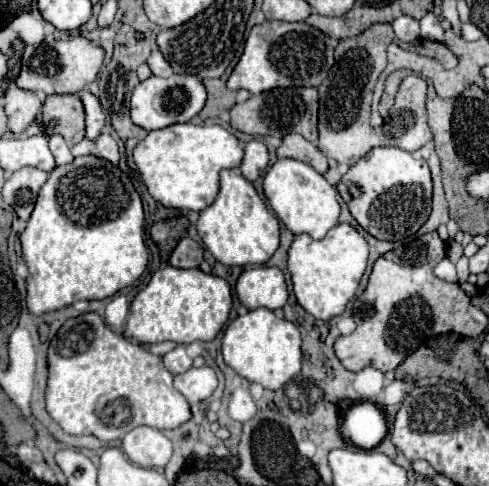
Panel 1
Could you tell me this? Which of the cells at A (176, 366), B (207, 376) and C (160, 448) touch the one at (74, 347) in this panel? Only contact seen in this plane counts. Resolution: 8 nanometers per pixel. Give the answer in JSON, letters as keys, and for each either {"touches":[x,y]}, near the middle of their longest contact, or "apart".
{"A":{"touches":[165,366]},"B":{"touches":[177,389]},"C":{"touches":[145,425]}}

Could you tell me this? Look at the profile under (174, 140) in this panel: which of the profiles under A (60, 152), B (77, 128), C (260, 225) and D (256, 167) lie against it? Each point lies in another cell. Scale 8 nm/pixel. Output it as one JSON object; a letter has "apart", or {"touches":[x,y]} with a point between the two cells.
{"A":"apart","B":"apart","C":{"touches":[218,186]},"D":{"touches":[243,155]}}

